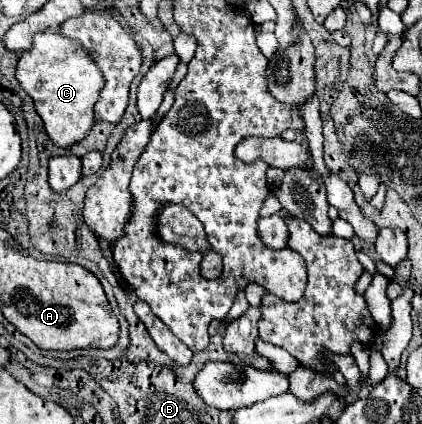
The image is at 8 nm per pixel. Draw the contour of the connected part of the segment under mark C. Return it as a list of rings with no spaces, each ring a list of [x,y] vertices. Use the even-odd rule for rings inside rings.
[[[60,33],[36,35],[32,45],[18,57],[16,79],[32,97],[44,131],[54,145],[70,147],[88,135],[94,125],[94,103],[104,87],[104,77],[80,43],[72,43],[72,39],[64,39]]]

